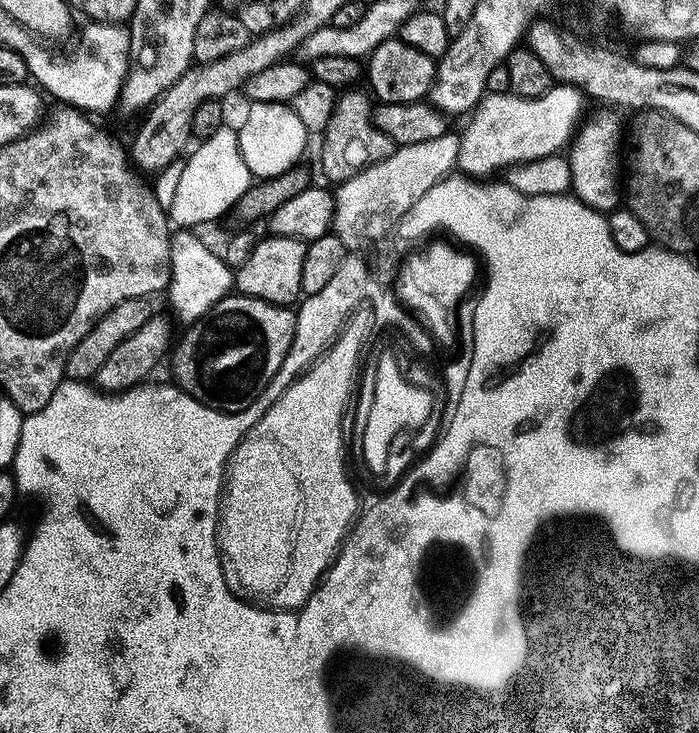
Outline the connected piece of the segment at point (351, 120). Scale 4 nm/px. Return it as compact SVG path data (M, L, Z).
M360 90L345 91L337 99L334 118L331 119L332 180L336 186L350 182L350 178L358 178L358 174L370 170L370 166L378 166L394 158L398 147L394 138L389 138L382 134L382 130L378 130L374 119L374 104L369 93L356 91Z

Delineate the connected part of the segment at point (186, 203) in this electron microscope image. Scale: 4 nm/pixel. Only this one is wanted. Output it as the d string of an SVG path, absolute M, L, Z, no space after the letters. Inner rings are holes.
M222 127L213 137L205 139L192 157L187 157L174 206L167 212L169 221L177 229L212 224L222 219L231 208L233 211L242 202L242 198L246 198L254 186L254 177L250 167L243 161L239 138L239 131L235 127Z

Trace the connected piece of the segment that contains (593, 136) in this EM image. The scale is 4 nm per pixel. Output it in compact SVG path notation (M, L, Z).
M600 111L604 112L598 113L592 121L589 119L570 145L572 184L583 204L601 214L611 214L622 204L622 132L620 136L620 120L615 111Z

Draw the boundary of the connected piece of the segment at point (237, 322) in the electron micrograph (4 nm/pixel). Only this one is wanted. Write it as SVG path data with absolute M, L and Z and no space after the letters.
M230 294L185 332L170 356L175 383L215 412L245 412L282 370L290 346L294 346L296 312L258 298Z

